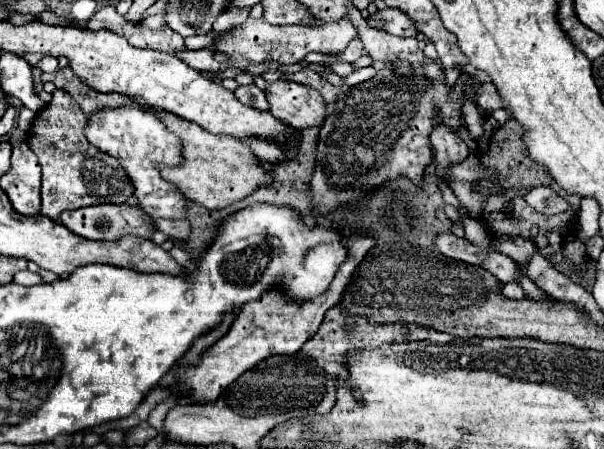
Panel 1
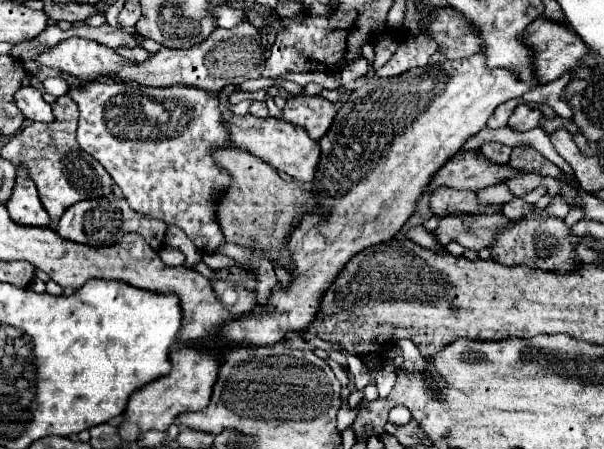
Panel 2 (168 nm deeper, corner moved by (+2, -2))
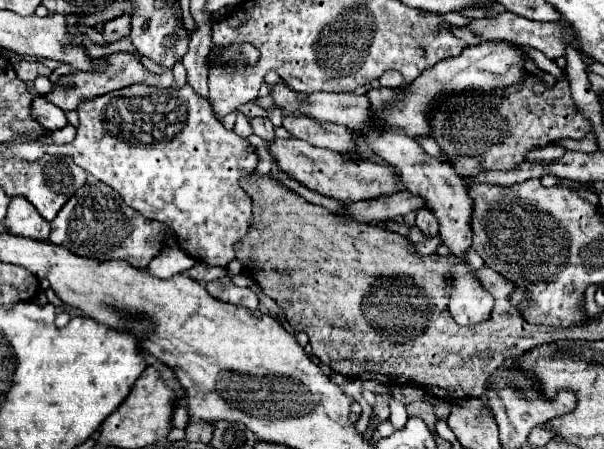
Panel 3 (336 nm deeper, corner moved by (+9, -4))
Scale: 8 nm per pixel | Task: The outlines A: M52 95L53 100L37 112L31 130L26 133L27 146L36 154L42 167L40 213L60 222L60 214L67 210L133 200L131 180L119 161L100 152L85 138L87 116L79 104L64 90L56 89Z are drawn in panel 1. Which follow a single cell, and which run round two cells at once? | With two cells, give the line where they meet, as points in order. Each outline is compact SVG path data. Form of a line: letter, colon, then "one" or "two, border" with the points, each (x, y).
A: one

